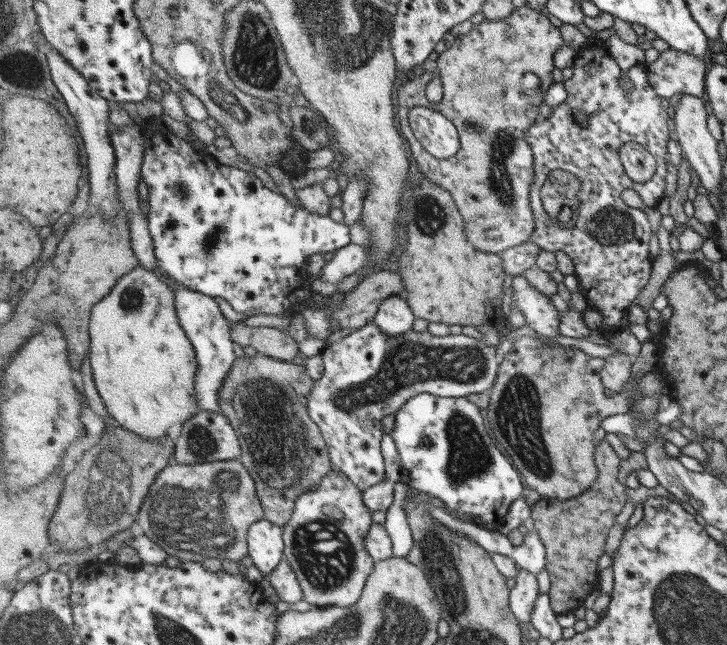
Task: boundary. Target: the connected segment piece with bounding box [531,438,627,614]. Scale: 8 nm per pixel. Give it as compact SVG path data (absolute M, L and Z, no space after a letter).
M607 440L596 447L596 465L599 476L593 486L569 500L555 500L543 496L532 510L532 520L546 546L546 568L552 578L549 596L557 614L574 612L583 606L587 596L598 589L603 568L599 568L599 556L606 553L609 533L615 518L627 504L626 487L619 482L621 457Z

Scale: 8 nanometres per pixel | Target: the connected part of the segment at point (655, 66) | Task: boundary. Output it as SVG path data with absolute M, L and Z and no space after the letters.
M668 48L656 61L645 63L649 82L659 96L672 100L676 95L706 96L706 59Z

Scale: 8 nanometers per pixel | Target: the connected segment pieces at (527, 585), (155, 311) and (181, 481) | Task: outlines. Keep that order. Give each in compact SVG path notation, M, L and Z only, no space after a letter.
M521 568L516 576L516 586L510 592L511 610L521 624L531 623L533 610L540 596L539 581L536 574Z
M139 265L122 276L112 291L93 307L90 326L95 382L107 402L109 414L113 414L122 427L146 439L159 440L176 435L188 418L201 411L196 394L196 372L199 371L196 348L181 324L176 292L157 273Z
M238 458L230 461L207 461L203 464L181 464L172 460L153 483L136 521L145 535L181 562L201 563L205 558L216 558L239 563L241 558L250 554L248 533L252 524L267 518L261 499L257 481Z

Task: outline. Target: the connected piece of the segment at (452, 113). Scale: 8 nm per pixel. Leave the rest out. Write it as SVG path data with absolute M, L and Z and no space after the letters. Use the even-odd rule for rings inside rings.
M523 4L505 20L489 20L485 18L466 34L455 38L454 43L446 51L439 54L437 68L442 81L442 99L434 104L425 96L427 84L435 78L435 74L424 72L420 77L407 81L398 89L398 118L401 120L401 132L409 140L411 153L416 163L417 171L431 182L443 186L456 200L456 205L464 217L466 235L469 243L482 252L497 255L509 248L519 247L531 240L536 230L536 216L532 209L532 187L535 181L536 156L533 156L532 145L525 140L529 128L541 119L539 110L543 106L546 93L552 87L551 70L556 67L555 56L565 44L565 38L559 27L553 26L551 20L541 15L538 10ZM527 72L537 73L542 80L541 94L529 96L523 92L521 80ZM417 106L441 112L449 120L453 120L461 136L461 150L453 158L435 158L415 137L410 126L409 112Z

